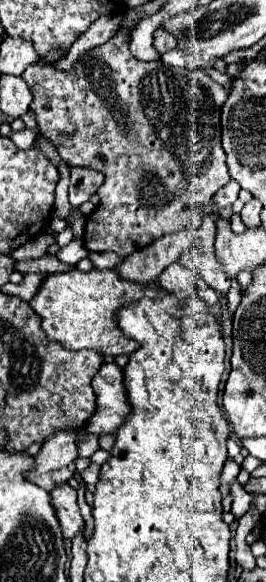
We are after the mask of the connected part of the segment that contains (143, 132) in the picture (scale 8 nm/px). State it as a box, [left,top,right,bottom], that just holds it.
[22,33,230,257]

